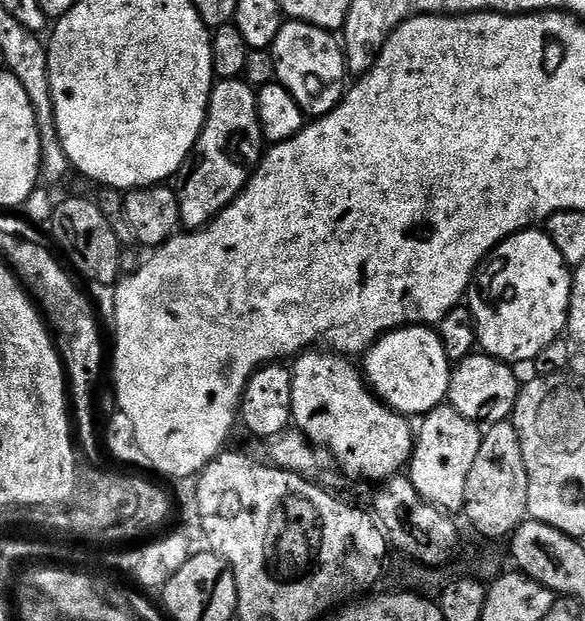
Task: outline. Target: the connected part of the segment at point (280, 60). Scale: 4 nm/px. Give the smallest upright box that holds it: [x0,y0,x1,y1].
[272,21,348,116]

